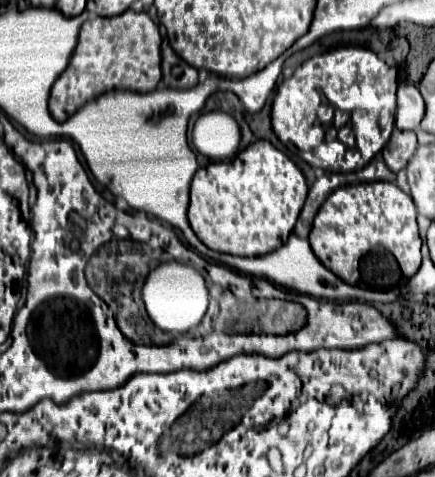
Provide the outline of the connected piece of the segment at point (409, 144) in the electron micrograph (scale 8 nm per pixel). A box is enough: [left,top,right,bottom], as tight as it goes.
[383,130,417,172]

